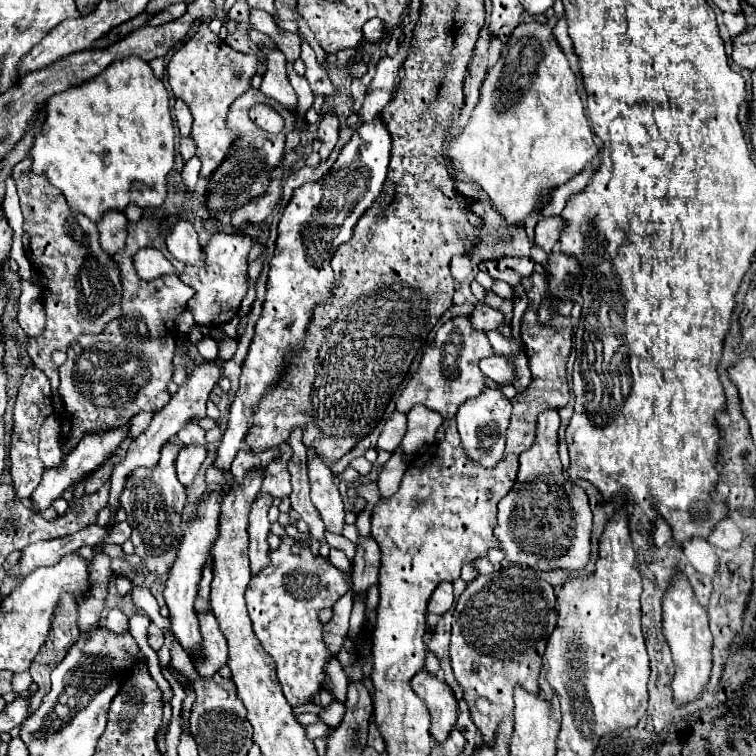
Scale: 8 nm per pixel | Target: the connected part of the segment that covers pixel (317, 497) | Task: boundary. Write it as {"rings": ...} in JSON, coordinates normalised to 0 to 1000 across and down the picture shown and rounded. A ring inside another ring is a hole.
{"rings":[[[411,603],[406,608],[406,624],[411,635],[414,669],[419,669],[433,701],[451,706],[456,693],[456,675],[440,624],[430,611],[425,611],[422,603]]]}

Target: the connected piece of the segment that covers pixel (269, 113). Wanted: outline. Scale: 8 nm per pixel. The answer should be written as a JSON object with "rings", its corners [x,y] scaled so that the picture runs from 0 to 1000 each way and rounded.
{"rings":[[[337,138],[337,140],[329,146],[329,153],[332,153],[332,159],[335,159],[343,169],[348,169],[348,172],[353,172],[353,175],[369,177],[369,175],[374,172],[374,156],[372,156],[361,143],[356,143],[353,138]]]}

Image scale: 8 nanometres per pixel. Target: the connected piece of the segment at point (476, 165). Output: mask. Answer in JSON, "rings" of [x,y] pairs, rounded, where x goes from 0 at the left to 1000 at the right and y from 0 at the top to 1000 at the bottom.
{"rings":[[[729,21],[724,32],[689,29],[679,40],[665,61],[663,77],[639,106],[636,130],[623,148],[620,161],[591,190],[591,206],[599,209],[602,222],[636,243],[647,257],[652,275],[676,296],[692,296],[702,280],[724,272],[721,257],[750,243],[750,238],[763,225],[771,225],[771,220],[792,201],[763,119],[763,101],[731,50],[731,32],[737,32],[734,21]]]}

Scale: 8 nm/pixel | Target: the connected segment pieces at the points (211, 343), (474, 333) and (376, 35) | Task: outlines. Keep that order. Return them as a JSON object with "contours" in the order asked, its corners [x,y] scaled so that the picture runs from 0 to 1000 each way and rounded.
{"contours":[[[[269,447],[261,452],[261,463],[263,468],[271,474],[271,476],[287,476],[287,468],[290,468],[290,458],[282,447]]],[[[604,418],[589,426],[578,437],[573,455],[562,463],[554,489],[546,495],[546,500],[530,519],[525,529],[525,542],[538,548],[546,534],[560,534],[591,556],[602,553],[602,545],[610,537],[610,532],[636,521],[636,516],[642,513],[639,508],[642,497],[631,481],[636,474],[644,471],[652,471],[652,460],[644,450],[644,442],[636,437],[626,437],[618,418]]],[[[491,24],[491,26],[480,34],[480,45],[483,45],[483,50],[491,53],[491,56],[501,53],[501,50],[507,48],[507,40],[509,40],[509,32],[504,29],[504,24]]]]}

